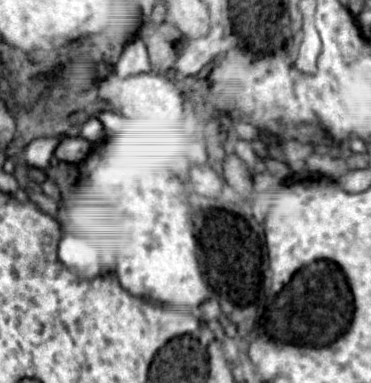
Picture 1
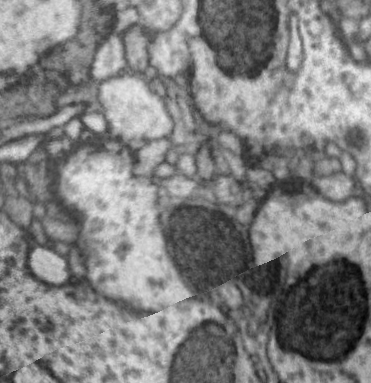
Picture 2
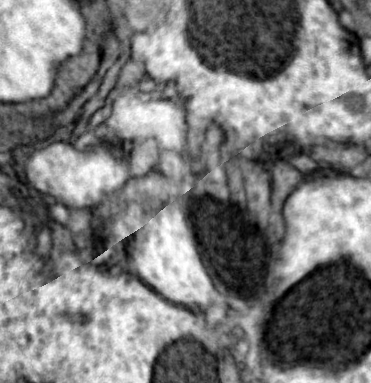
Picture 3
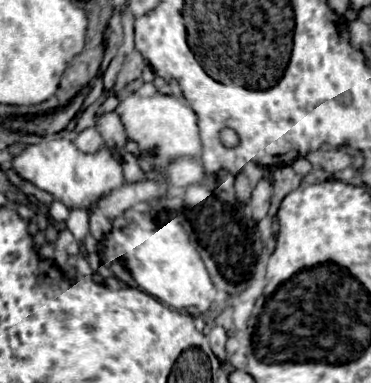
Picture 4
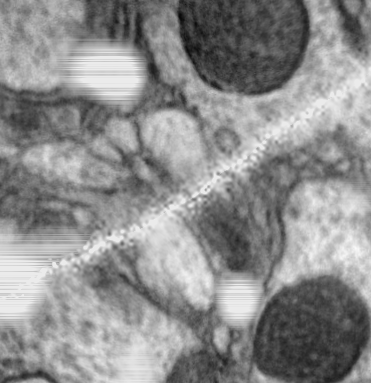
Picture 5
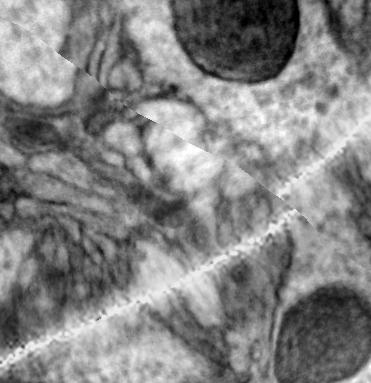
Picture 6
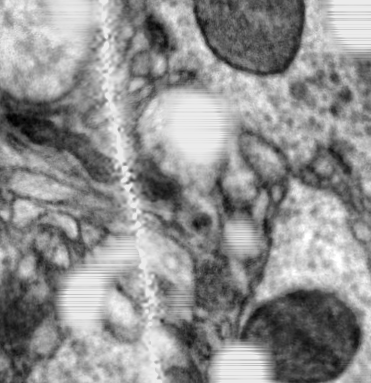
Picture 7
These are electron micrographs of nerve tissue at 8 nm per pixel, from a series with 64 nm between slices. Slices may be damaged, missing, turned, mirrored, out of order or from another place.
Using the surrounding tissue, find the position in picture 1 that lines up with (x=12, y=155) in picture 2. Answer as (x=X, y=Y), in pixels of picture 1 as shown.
(x=32, y=158)

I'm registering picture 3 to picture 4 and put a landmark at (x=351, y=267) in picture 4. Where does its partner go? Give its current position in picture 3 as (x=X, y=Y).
(x=366, y=271)

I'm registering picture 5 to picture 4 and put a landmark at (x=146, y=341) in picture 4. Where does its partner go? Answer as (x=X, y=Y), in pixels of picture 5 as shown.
(x=138, y=347)

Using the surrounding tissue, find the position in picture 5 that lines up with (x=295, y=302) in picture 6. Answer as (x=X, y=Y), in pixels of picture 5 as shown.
(x=280, y=295)

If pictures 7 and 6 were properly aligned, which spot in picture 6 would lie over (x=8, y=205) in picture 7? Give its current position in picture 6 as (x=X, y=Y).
(x=10, y=204)

